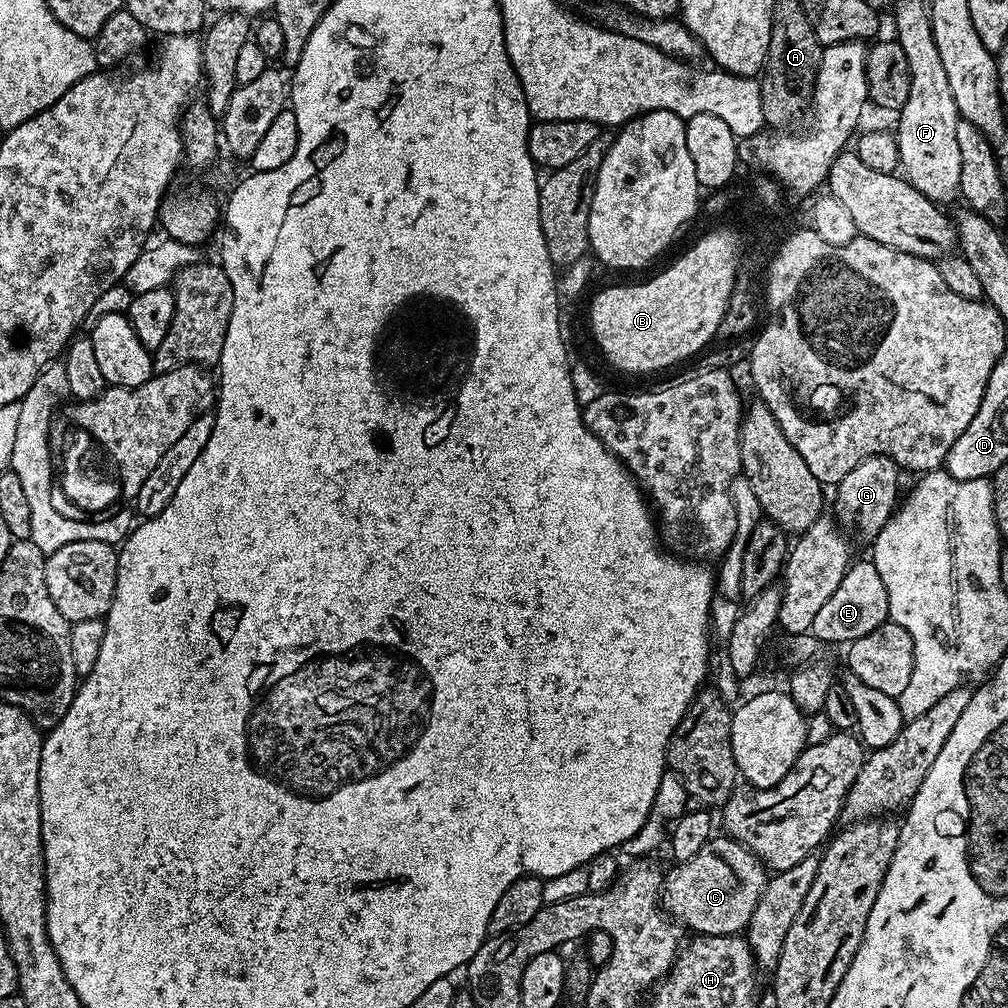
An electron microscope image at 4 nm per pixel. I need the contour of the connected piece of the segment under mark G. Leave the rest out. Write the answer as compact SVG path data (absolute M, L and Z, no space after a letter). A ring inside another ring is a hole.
M871 456L858 462L858 466L854 466L854 470L850 470L850 474L846 474L846 478L842 478L842 482L834 488L834 492L837 492L839 523L844 526L846 523L853 524L865 542L875 540L876 535L888 525L897 511L898 501L901 499L900 476L902 470L896 465L894 458L889 456Z

